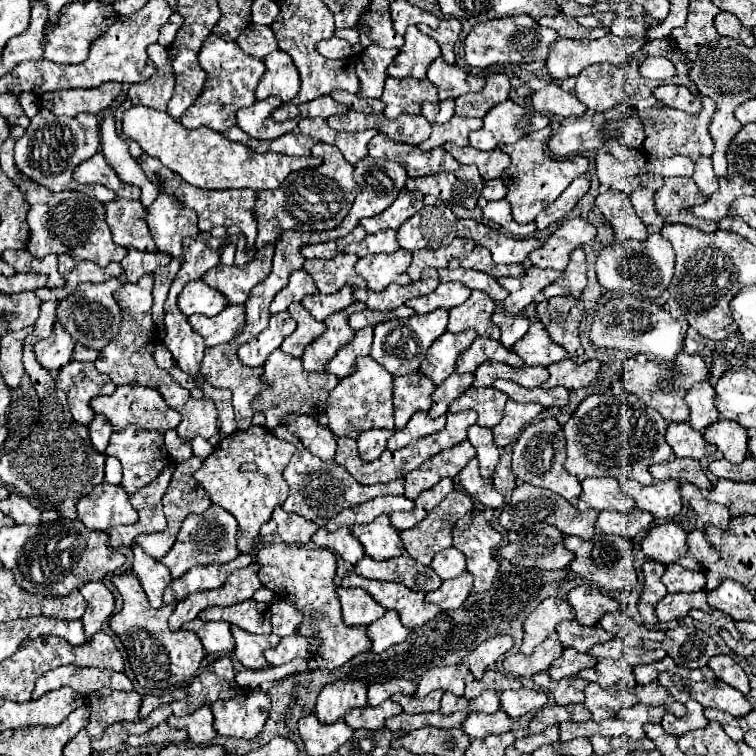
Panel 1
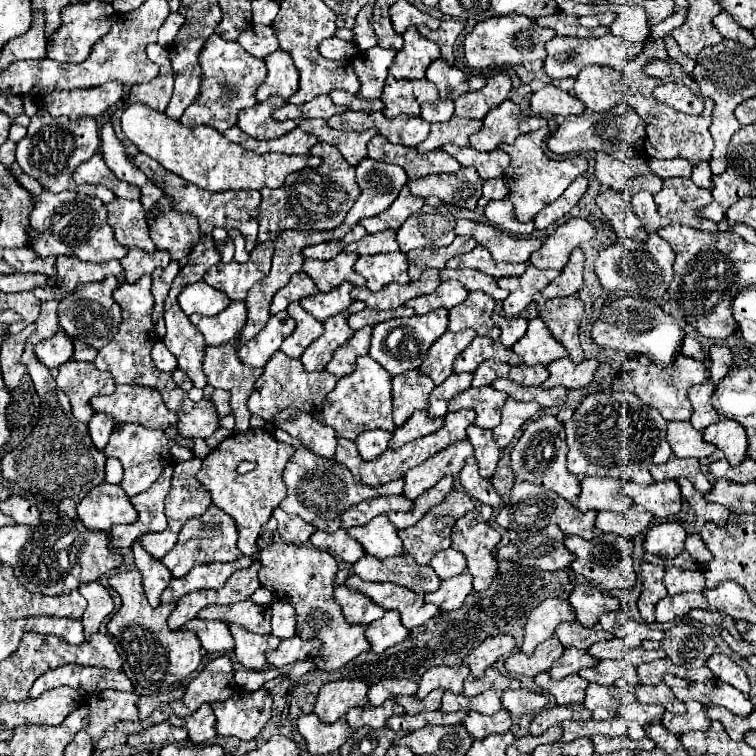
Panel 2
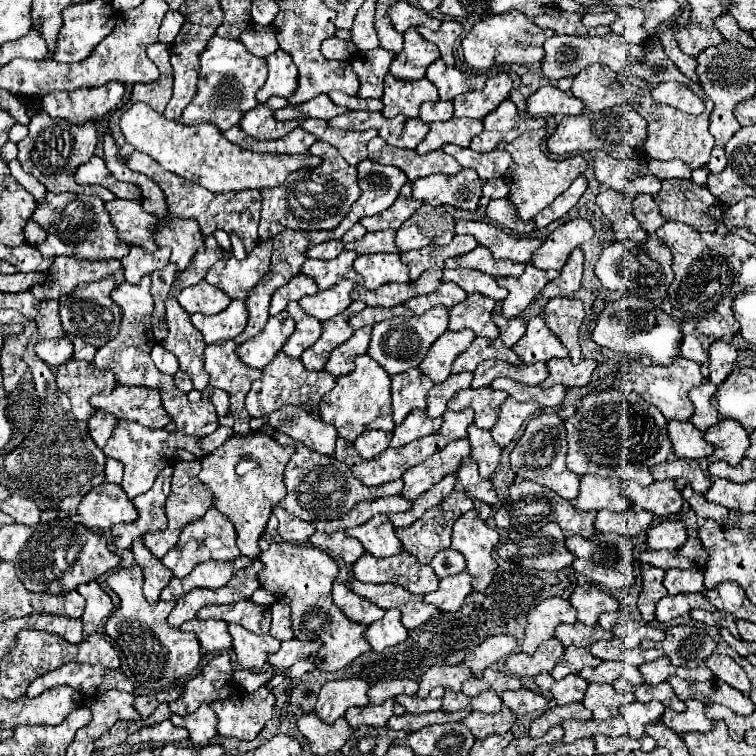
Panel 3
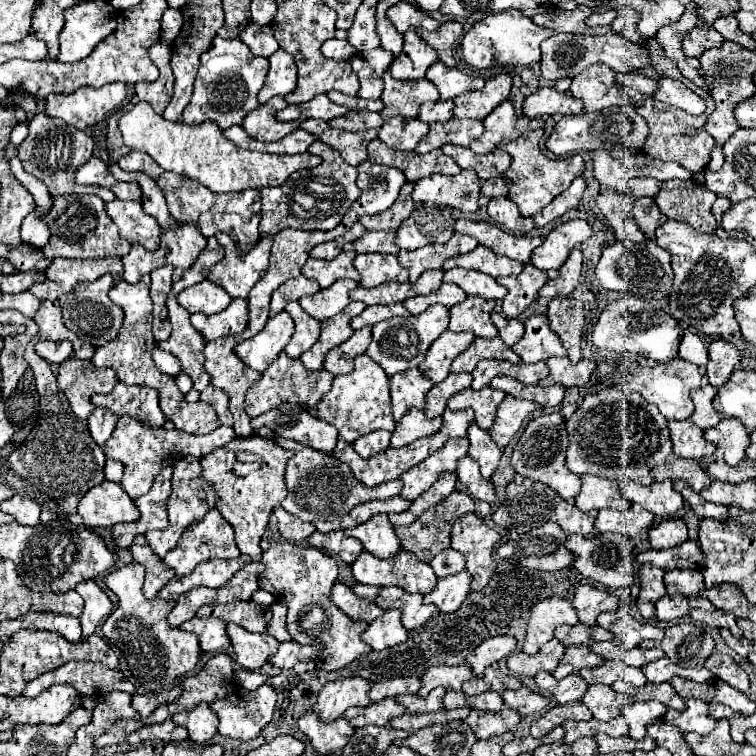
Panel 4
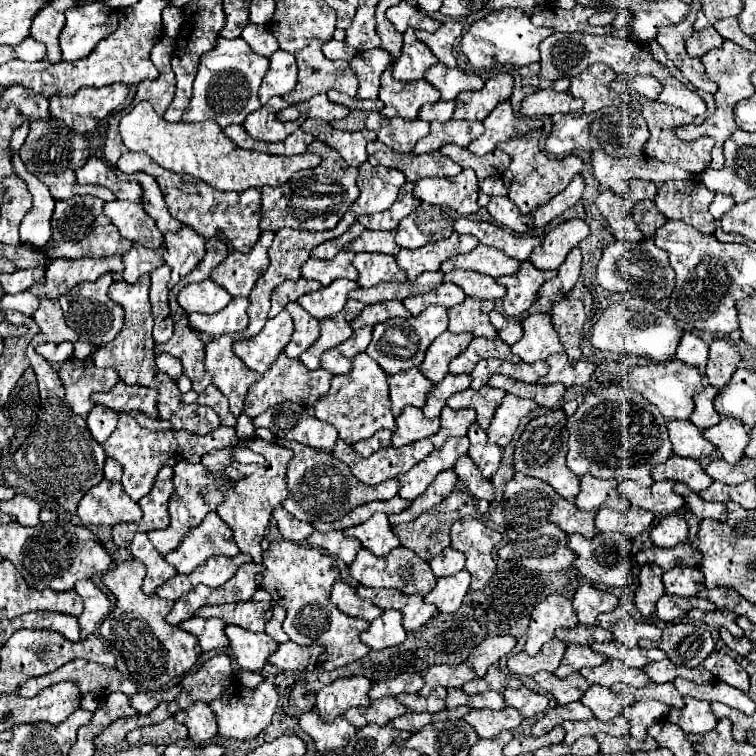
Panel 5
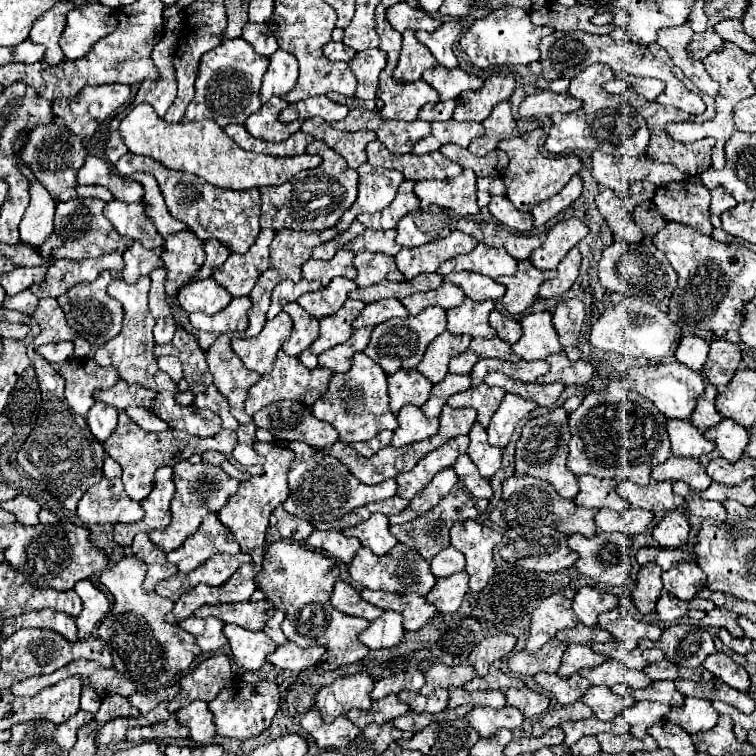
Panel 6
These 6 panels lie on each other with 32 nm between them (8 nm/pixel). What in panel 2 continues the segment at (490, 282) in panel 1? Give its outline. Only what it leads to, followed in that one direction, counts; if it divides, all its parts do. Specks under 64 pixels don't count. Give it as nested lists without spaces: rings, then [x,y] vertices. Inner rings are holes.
[[[444,268],[442,270],[442,280],[456,280],[460,282],[468,292],[484,292],[488,296],[492,296],[494,300],[504,300],[508,296],[506,290],[502,290],[498,284],[496,284],[496,278],[480,272],[480,270],[464,270],[464,268],[456,268],[456,270],[450,270],[450,268]]]

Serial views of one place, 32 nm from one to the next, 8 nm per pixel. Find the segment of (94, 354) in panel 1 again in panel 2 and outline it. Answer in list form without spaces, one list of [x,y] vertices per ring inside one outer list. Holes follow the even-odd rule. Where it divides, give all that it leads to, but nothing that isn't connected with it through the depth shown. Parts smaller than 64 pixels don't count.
[[[72,338],[74,344],[74,353],[72,358],[74,360],[86,360],[86,362],[92,362],[94,358],[96,358],[96,354],[98,354],[98,350],[96,348],[92,348],[92,346],[88,346],[88,344],[84,344],[78,339]]]

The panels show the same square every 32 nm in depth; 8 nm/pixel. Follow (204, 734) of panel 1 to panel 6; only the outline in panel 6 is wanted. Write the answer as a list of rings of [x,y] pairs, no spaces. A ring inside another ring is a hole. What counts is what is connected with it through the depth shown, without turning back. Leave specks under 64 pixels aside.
[[[196,700],[188,704],[186,708],[180,708],[176,712],[180,724],[184,724],[190,730],[190,738],[196,744],[208,744],[208,740],[216,734],[214,716],[208,710],[208,704],[202,700]]]

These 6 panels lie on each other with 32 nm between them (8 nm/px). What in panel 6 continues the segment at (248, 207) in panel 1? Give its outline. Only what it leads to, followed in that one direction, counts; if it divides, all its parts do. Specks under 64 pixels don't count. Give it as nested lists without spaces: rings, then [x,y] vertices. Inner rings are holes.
[[[132,152],[124,154],[116,162],[116,170],[122,176],[134,174],[134,172],[152,174],[156,178],[160,190],[162,190],[164,202],[166,202],[168,212],[172,214],[172,218],[184,222],[200,240],[216,238],[222,244],[226,244],[232,252],[244,254],[254,244],[254,240],[260,232],[258,218],[260,218],[260,204],[262,202],[260,202],[258,188],[252,188],[252,190],[216,188],[216,186],[208,184],[206,180],[200,180],[200,176],[170,170],[170,168],[162,166],[160,162],[148,158],[148,156],[138,156],[138,154],[132,154]]]

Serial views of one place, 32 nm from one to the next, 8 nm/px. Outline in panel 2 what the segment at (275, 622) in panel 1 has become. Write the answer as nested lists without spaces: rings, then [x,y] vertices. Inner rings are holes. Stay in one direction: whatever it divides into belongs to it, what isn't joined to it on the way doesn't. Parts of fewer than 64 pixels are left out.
[[[274,602],[272,606],[272,636],[278,636],[280,640],[294,636],[296,626],[296,614],[294,608],[286,602]]]

